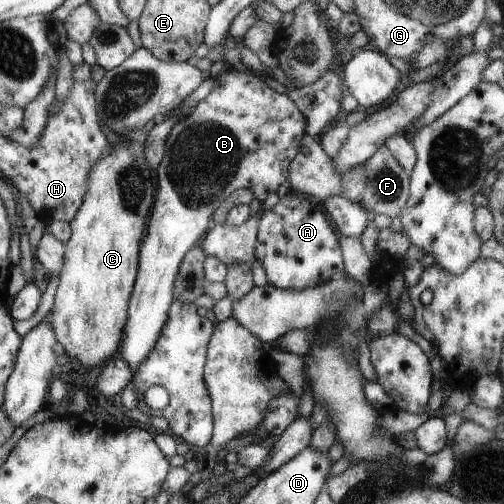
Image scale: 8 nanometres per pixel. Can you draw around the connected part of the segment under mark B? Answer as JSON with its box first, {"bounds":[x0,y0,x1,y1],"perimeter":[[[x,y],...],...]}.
{"bounds":[118,66,303,373],"perimeter":[[[232,66],[214,77],[213,82],[207,96],[169,129],[161,160],[155,168],[158,176],[156,200],[148,220],[148,233],[140,246],[140,268],[132,286],[132,297],[128,300],[128,320],[124,326],[124,340],[118,350],[118,356],[128,363],[133,373],[153,350],[160,330],[164,328],[169,305],[174,300],[176,274],[184,254],[206,234],[221,202],[237,189],[249,189],[260,201],[271,192],[277,192],[281,182],[288,178],[288,166],[303,140],[303,116],[286,93],[279,94],[254,73],[237,71]]]}

